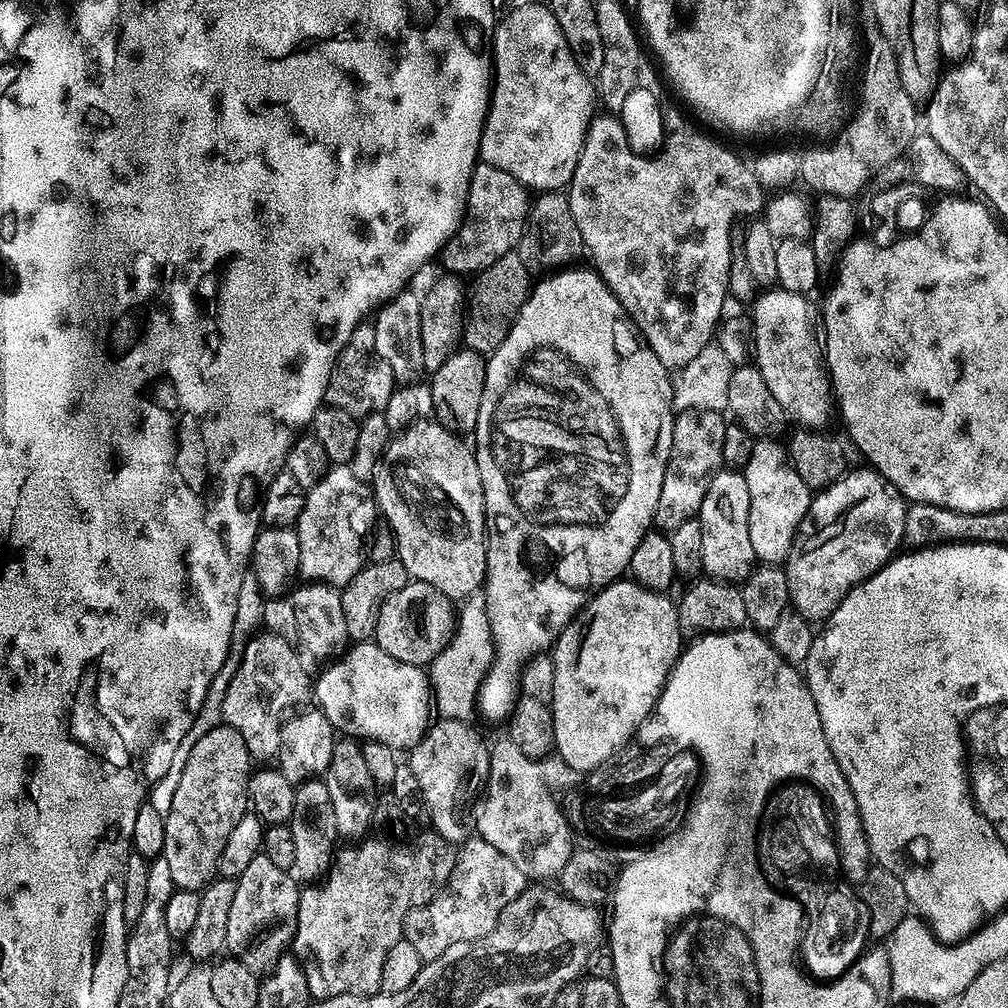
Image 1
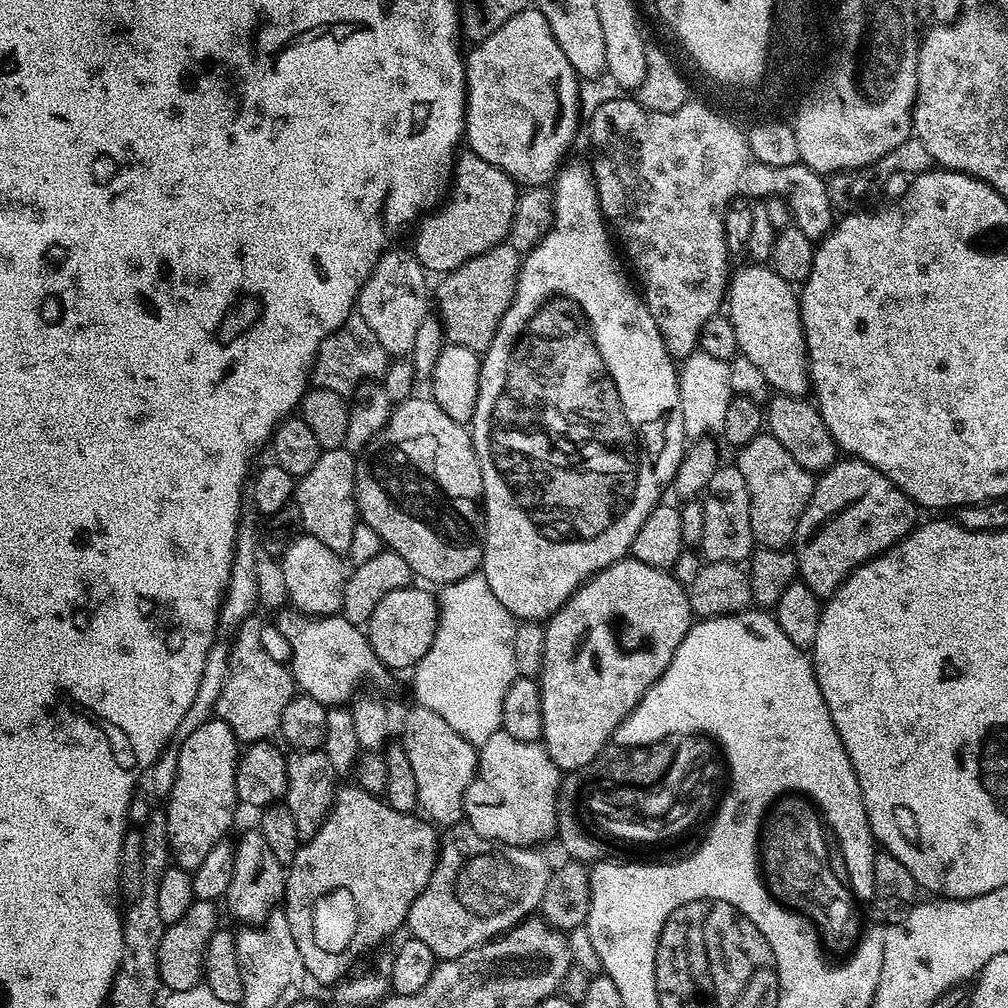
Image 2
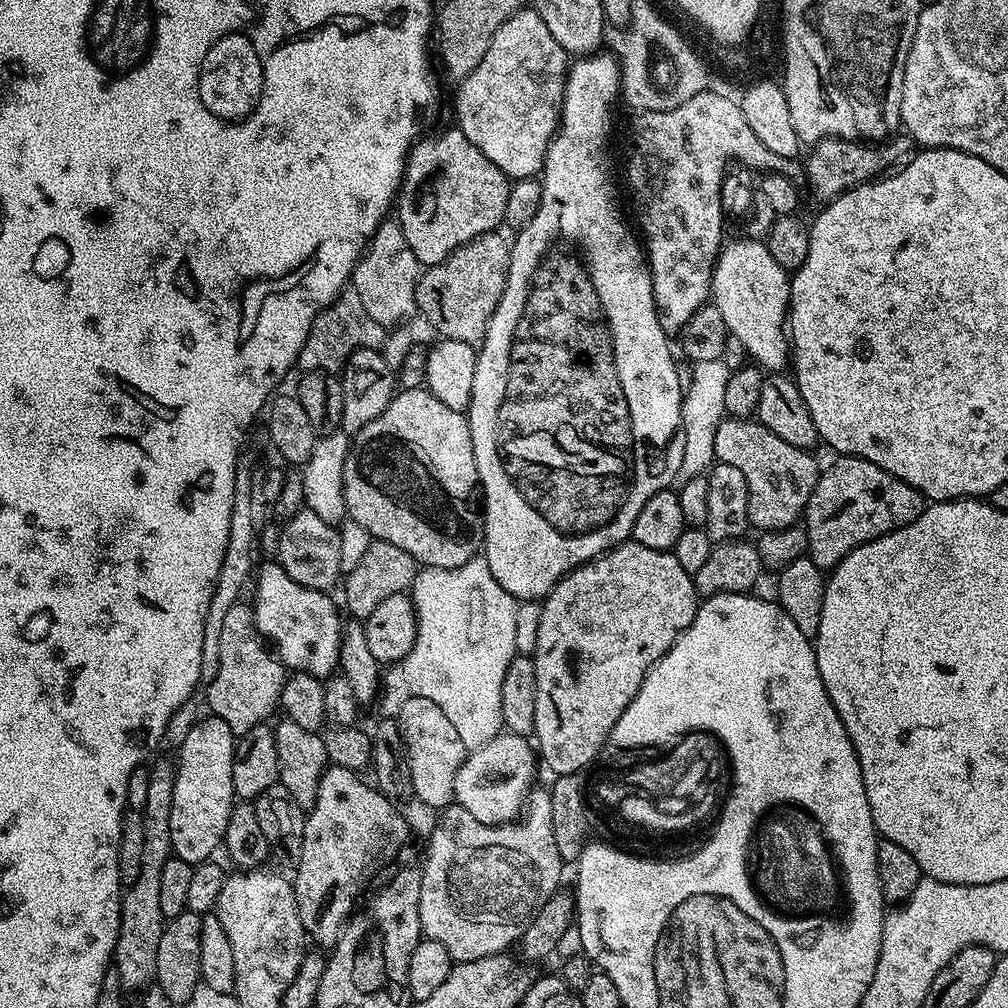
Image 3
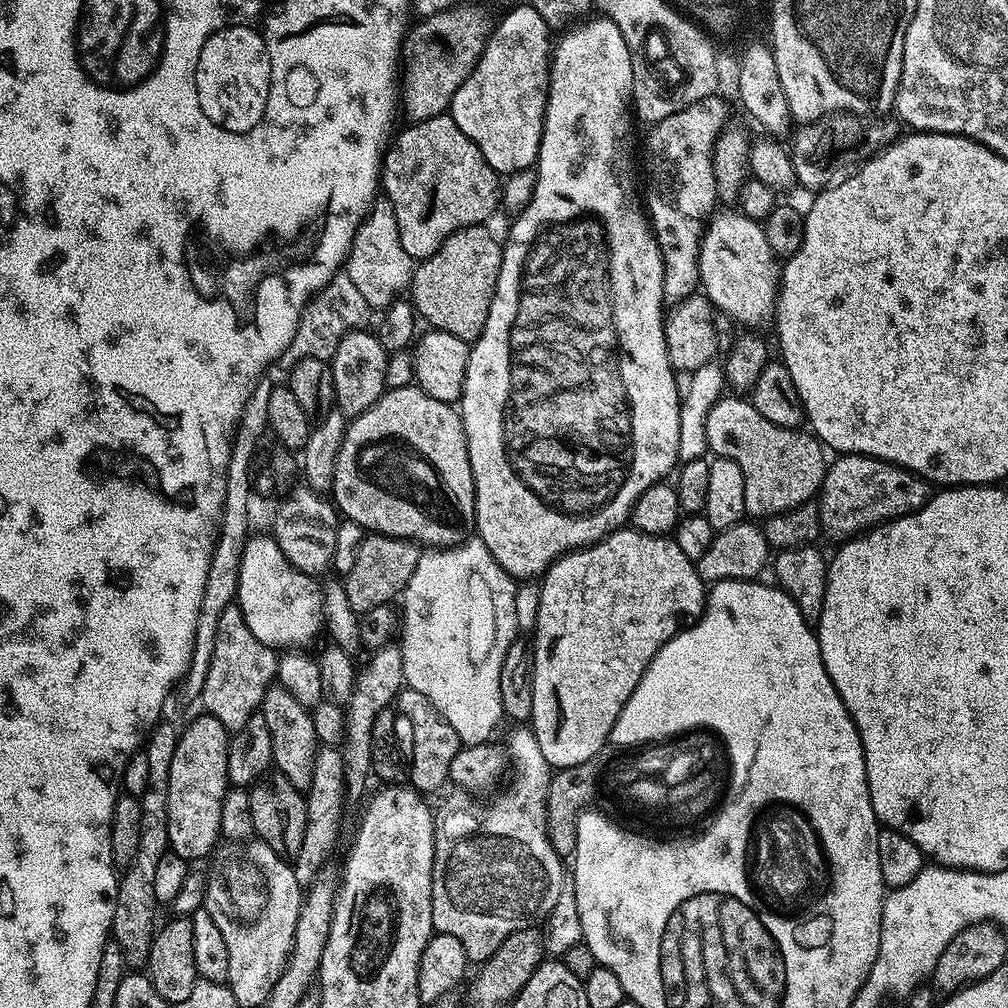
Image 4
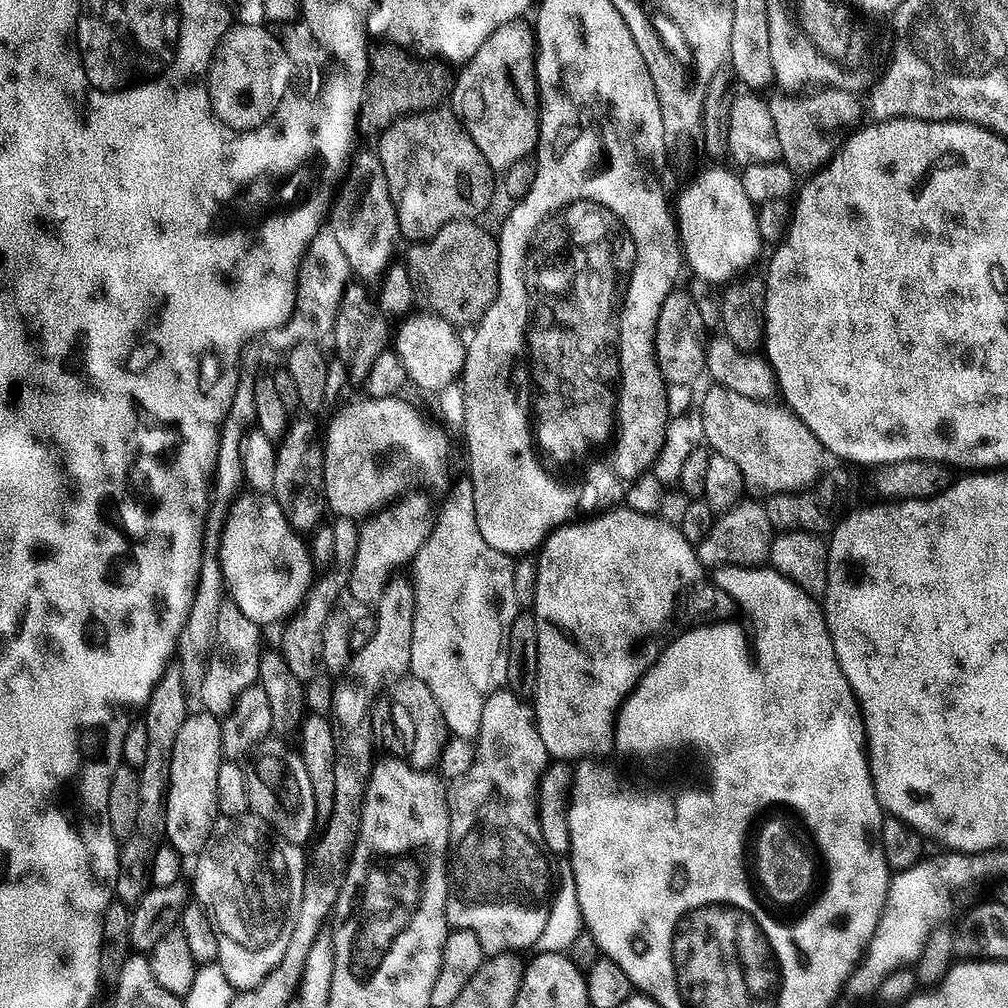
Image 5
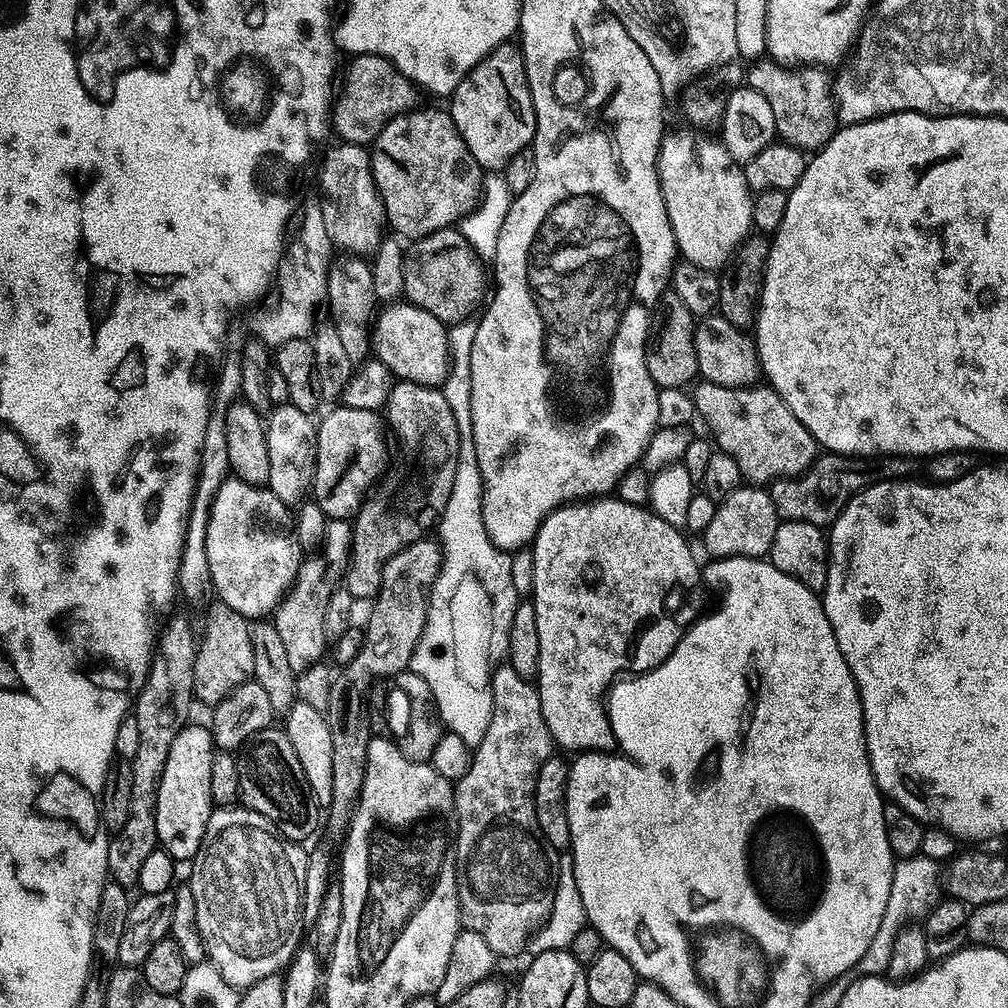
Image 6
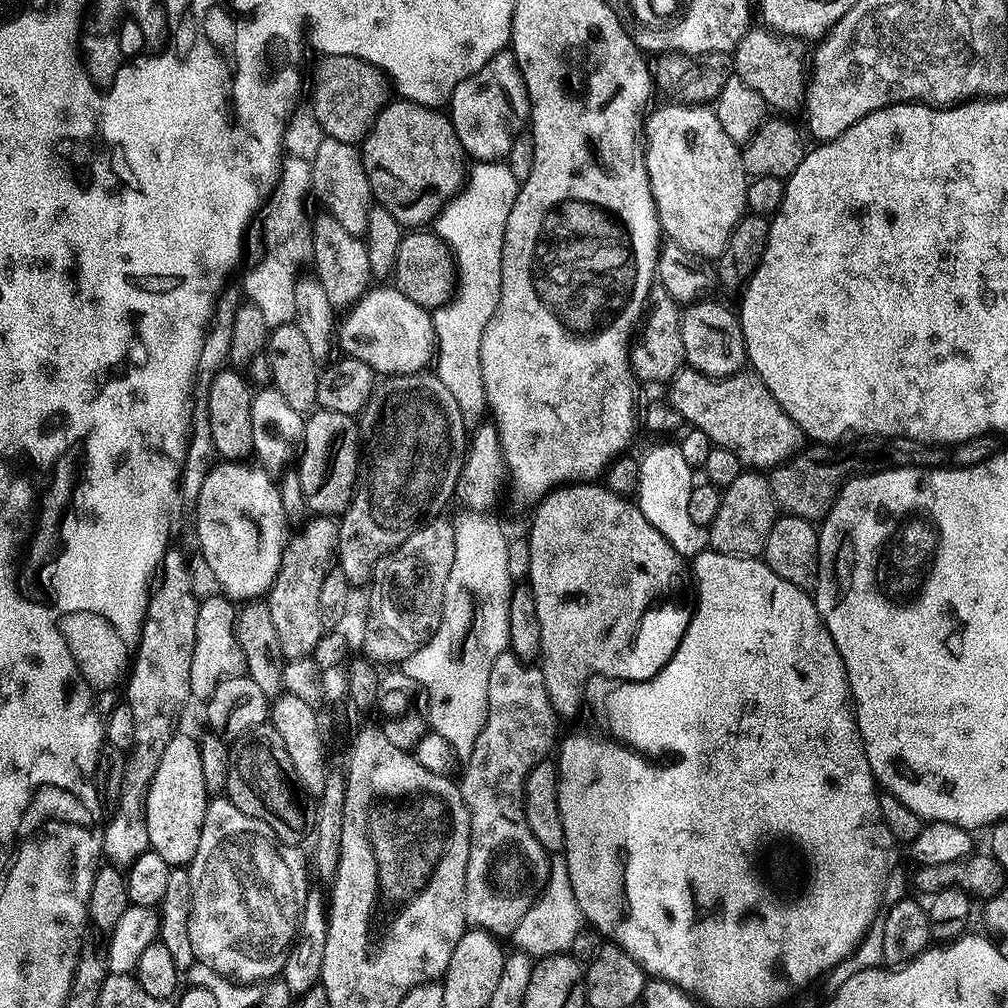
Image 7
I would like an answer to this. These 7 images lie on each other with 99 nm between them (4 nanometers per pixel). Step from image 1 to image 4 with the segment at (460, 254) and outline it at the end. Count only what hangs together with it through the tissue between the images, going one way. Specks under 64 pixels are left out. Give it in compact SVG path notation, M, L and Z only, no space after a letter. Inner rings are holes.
M450 114L426 118L407 126L409 128L402 129L400 133L397 131L387 145L380 166L380 179L383 195L394 206L394 218L398 218L402 250L410 254L413 262L419 262L433 256L450 234L466 226L484 224L487 216L498 208L502 180L490 162L486 162L482 150L478 150L478 146L474 146L474 142L470 142L462 130L458 130L458 122L454 122Z

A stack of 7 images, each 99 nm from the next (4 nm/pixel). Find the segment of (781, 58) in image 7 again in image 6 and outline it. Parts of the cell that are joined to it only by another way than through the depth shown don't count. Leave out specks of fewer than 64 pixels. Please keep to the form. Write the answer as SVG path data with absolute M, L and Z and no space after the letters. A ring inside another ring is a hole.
M761 58L746 72L747 87L758 90L774 113L777 137L801 150L819 150L838 131L834 80L820 66L785 66L771 58Z

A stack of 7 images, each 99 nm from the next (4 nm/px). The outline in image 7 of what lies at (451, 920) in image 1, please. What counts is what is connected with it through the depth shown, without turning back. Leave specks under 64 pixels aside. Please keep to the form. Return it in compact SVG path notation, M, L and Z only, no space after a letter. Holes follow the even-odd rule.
M510 650L503 651L497 651L492 657L490 678L488 679L488 717L478 734L478 738L474 742L474 750L470 754L470 758L463 765L464 773L462 773L462 768L458 776L460 793L464 799L464 805L468 807L468 813L470 814L470 852L466 862L466 882L464 883L464 919L472 928L481 928L484 932L489 932L497 938L511 937L512 931L518 926L518 922L522 922L526 910L530 910L530 906L540 897L540 893L544 891L544 886L548 882L550 854L544 849L542 842L538 842L538 838L534 838L534 830L530 830L530 822L526 822L524 787L526 786L526 778L530 774L530 770L534 770L534 766L538 766L538 762L549 759L550 753L548 751L551 748L553 751L554 745L558 740L558 735L556 736L558 717L552 708L550 698L546 694L546 682L542 678L539 667L535 663L518 659Z

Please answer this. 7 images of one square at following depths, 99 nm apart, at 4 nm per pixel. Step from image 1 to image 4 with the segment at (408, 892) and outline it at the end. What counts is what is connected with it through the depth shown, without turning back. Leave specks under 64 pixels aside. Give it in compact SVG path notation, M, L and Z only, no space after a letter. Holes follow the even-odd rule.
M320 746L316 750L314 762L314 778L312 785L306 790L308 801L308 825L306 826L306 838L302 838L302 850L294 857L296 877L301 885L312 883L313 876L321 867L329 863L332 847L336 844L336 838L340 834L340 815L346 805L346 793L344 791L343 758L341 749L336 746Z

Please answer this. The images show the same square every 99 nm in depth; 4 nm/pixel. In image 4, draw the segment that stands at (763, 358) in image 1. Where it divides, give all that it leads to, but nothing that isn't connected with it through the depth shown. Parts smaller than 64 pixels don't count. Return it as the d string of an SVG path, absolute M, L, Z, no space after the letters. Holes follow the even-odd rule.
M717 211L707 221L700 241L700 288L703 295L708 297L713 309L727 314L737 325L744 322L760 324L771 317L776 310L776 294L780 287L781 269L778 267L778 257L766 243L766 234L757 221L746 218L743 212Z

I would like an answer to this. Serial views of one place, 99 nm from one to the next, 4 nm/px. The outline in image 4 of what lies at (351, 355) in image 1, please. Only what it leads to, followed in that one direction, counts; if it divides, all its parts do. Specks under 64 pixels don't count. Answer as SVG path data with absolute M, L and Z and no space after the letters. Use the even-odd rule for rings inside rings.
M338 274L312 296L304 309L300 311L300 321L296 327L296 333L288 343L288 349L280 355L279 367L291 370L302 358L331 361L332 356L338 350L338 342L342 342L342 338L347 332L359 329L363 325L360 323L368 315L370 315L370 309L362 298L362 294L358 294L358 286L354 286L354 282L350 282L347 274Z

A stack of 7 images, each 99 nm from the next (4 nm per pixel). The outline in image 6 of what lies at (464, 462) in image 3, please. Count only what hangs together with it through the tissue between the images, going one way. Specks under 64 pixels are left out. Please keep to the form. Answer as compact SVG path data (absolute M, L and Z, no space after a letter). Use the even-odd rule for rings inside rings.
M343 406L319 421L316 429L318 438L318 454L316 455L316 473L310 493L311 499L324 511L328 520L347 520L355 517L361 504L373 491L374 485L385 475L388 464L388 440L384 437L386 424L380 412L370 410L354 410Z

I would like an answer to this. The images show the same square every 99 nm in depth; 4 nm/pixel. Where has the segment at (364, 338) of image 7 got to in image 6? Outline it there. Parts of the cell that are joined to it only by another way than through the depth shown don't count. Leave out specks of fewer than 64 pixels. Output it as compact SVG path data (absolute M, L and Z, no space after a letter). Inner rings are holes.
M392 302L385 308L388 309L375 317L370 334L370 348L375 359L385 364L397 381L409 380L427 388L440 388L448 379L452 363L448 328L434 314L416 304Z

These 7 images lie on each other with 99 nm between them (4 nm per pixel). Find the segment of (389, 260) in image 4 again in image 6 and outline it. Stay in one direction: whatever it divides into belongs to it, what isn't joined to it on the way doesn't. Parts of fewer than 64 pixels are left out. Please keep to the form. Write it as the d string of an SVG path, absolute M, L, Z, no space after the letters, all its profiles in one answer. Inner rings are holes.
M336 142L336 145L329 150L324 165L320 168L320 196L319 206L322 210L322 219L326 222L326 234L330 234L333 245L337 249L345 248L348 251L345 253L356 258L371 257L385 238L386 221L384 203L379 190L376 189L372 173L372 157L365 145Z

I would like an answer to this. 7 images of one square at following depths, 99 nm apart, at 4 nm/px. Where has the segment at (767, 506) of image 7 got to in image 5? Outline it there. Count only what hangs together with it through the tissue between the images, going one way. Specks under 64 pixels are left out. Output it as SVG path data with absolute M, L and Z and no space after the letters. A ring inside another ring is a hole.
M744 498L715 517L708 533L695 545L696 556L704 570L754 568L767 561L773 535L774 529L770 526L770 518L766 518L763 503Z

